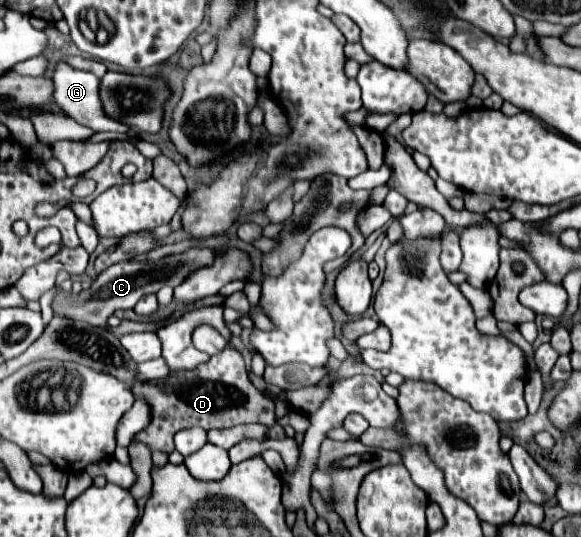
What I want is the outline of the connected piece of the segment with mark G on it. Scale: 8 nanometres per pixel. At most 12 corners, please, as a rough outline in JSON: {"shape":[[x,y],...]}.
{"shape":[[58,63],[56,105],[92,131],[128,133],[106,115],[100,79]]}

